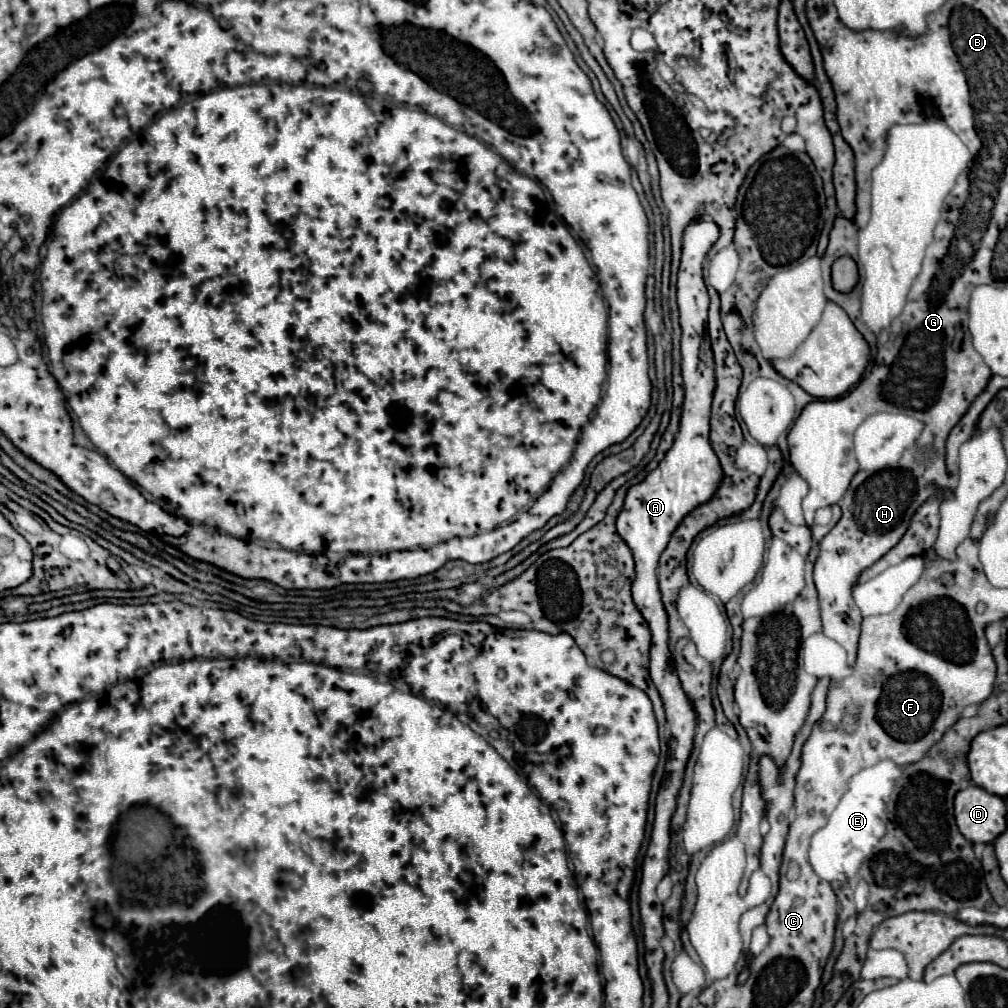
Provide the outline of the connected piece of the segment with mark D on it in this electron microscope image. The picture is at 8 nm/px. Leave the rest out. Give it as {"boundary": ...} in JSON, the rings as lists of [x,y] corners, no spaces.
{"boundary":[[[969,786],[955,796],[955,822],[967,840],[989,844],[1007,828],[1005,800]]]}

